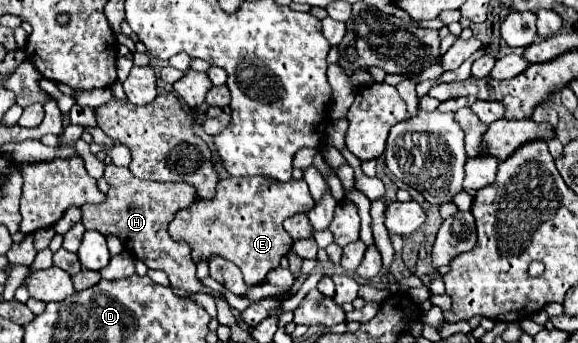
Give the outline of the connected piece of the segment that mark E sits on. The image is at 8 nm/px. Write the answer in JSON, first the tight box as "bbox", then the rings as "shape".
{"bbox":[170,176,314,286],"shape":[[[262,176],[226,178],[218,182],[218,192],[212,202],[198,200],[176,214],[170,222],[170,236],[190,244],[194,262],[210,258],[210,254],[220,254],[242,270],[248,286],[256,286],[264,282],[266,274],[274,270],[292,248],[292,238],[282,228],[282,222],[312,206],[314,198],[304,180],[274,182]]]}

